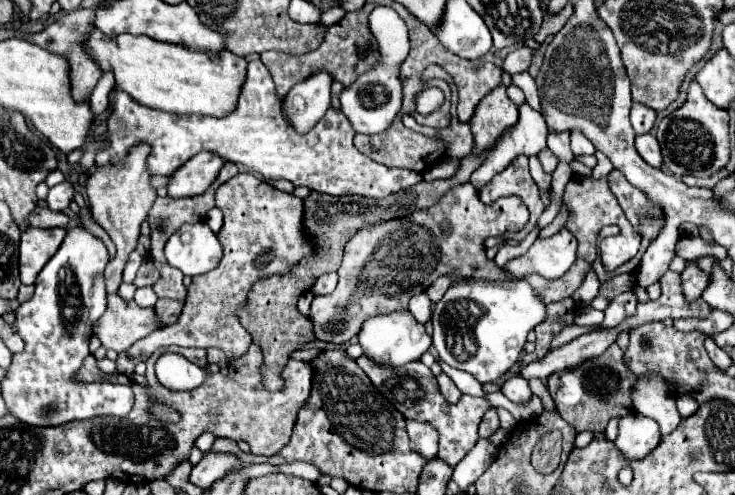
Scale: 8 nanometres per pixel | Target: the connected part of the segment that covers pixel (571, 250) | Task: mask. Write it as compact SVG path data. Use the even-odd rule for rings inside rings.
M562 228L558 234L550 238L540 238L536 240L530 250L516 258L510 260L502 270L506 274L514 274L514 278L526 278L528 274L540 274L544 278L560 278L576 260L577 240Z

